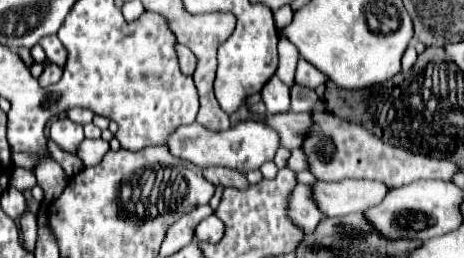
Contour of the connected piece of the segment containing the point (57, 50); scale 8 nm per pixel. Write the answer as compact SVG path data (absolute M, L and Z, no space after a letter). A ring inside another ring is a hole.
M56 34L43 37L39 44L51 63L55 63L59 67L65 67L65 63L67 63L67 49L63 47L63 43L59 41Z

